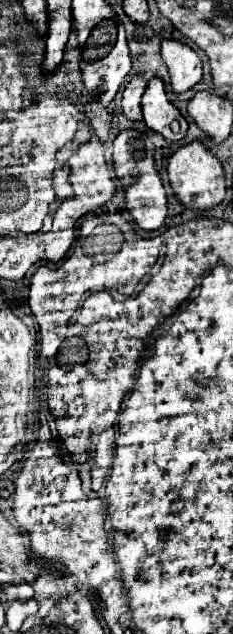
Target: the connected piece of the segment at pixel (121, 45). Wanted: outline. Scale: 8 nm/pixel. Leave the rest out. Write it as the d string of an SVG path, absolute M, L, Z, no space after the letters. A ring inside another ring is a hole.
M120 23L116 25L118 31L118 41L112 47L110 55L100 59L100 61L80 61L80 71L82 71L82 83L88 91L90 97L98 99L104 95L108 89L118 89L124 81L124 77L130 73L130 51L124 35L124 27Z

